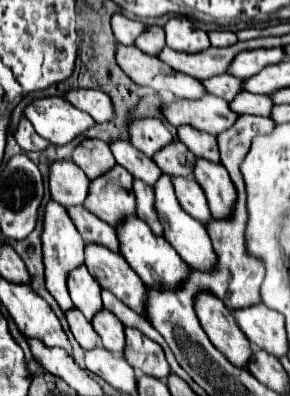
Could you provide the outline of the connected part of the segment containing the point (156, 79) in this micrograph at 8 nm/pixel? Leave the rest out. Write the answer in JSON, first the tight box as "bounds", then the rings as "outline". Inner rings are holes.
{"bounds":[117,44,207,100],"outline":[[[119,44],[117,62],[127,72],[127,76],[139,86],[149,86],[157,92],[169,90],[177,98],[189,98],[189,100],[197,100],[207,94],[201,80],[169,68],[165,62],[141,52],[135,46]]]}

